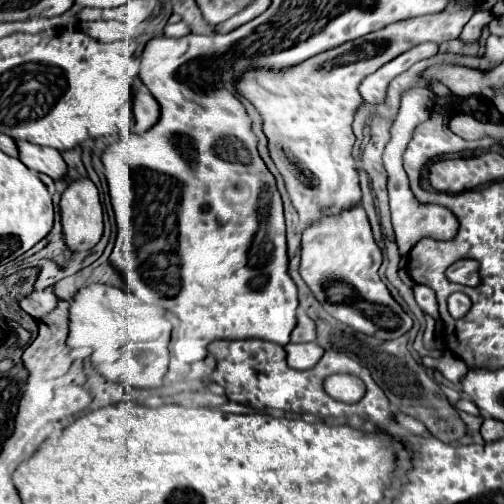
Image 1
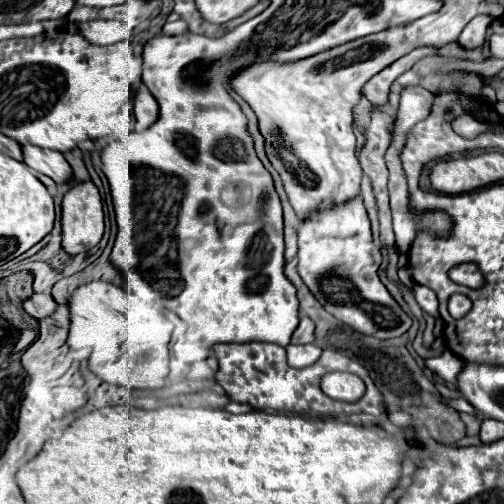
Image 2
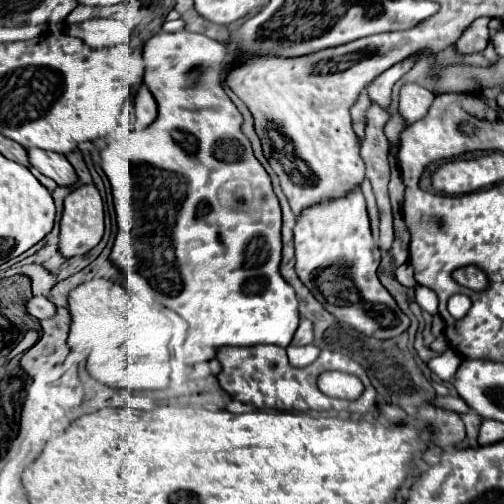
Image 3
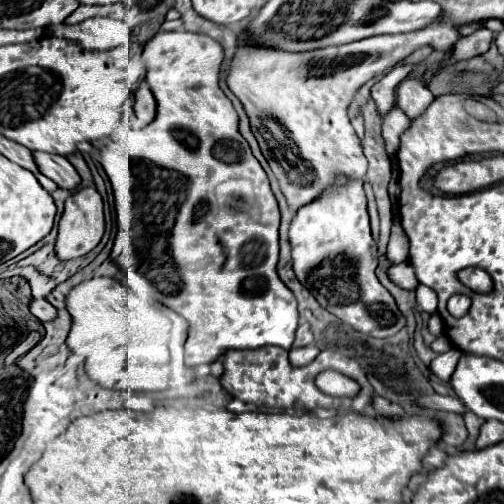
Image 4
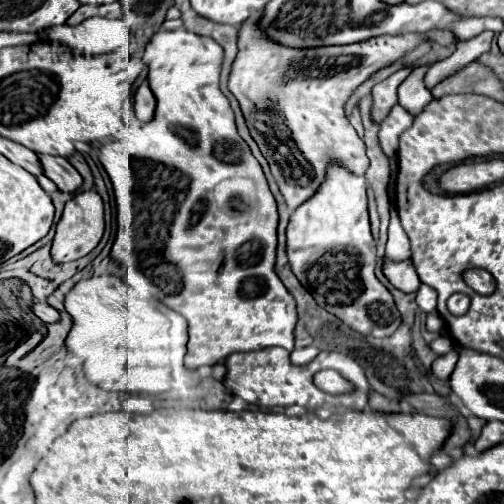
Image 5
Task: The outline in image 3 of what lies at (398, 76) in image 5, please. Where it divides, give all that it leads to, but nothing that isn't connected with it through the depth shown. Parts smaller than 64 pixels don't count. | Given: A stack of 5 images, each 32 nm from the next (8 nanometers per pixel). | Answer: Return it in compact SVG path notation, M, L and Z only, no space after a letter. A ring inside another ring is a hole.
M408 56L404 58L404 62L396 62L392 68L384 70L380 76L376 76L368 86L368 98L372 102L376 102L380 108L386 108L390 104L390 92L392 92L392 86L396 80L400 80L408 70L410 70L410 64L414 64L414 56Z

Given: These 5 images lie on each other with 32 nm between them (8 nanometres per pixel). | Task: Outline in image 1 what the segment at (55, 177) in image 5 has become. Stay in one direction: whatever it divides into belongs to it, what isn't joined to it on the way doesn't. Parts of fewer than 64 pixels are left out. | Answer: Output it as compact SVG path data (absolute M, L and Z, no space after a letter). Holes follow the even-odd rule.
M16 140L18 158L30 168L48 174L50 178L58 180L66 174L66 162L62 160L56 148L40 148L38 144L28 144L26 140Z

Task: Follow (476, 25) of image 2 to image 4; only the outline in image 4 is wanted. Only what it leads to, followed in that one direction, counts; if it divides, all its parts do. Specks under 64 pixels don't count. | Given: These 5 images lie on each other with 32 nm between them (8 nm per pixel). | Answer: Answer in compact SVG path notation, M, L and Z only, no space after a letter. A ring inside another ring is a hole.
M478 28L476 32L460 38L460 42L456 44L456 52L454 52L454 60L460 58L472 58L476 54L484 54L492 42L492 32L488 28Z

